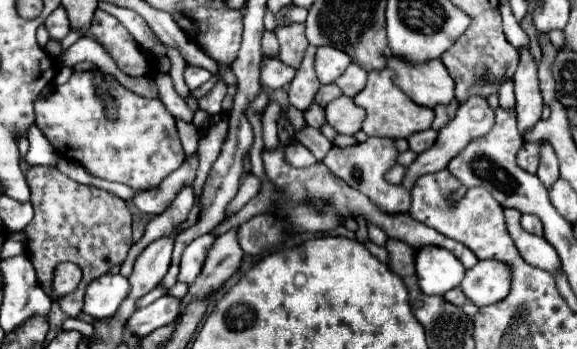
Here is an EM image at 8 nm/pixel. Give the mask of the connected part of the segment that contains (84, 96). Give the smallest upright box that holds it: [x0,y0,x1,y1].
[36,70,184,190]

